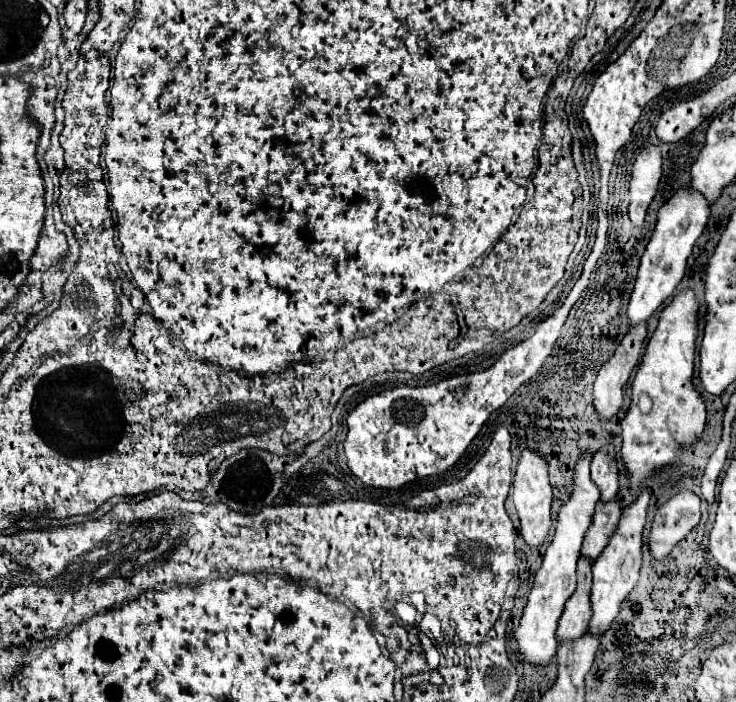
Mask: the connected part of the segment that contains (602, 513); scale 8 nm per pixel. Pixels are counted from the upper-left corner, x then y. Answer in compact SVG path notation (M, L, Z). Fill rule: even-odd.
M613 498L609 502L603 502L599 500L595 504L595 516L591 520L591 526L589 526L589 532L585 534L585 540L583 540L583 556L589 558L591 562L597 560L597 556L603 552L603 548L607 546L615 526L617 526L617 520L619 520L619 512L621 512L621 500Z

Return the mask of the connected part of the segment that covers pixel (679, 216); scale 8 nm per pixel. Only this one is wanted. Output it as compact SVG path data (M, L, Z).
M679 188L665 204L657 210L657 224L651 234L651 240L641 256L635 288L627 306L627 318L629 324L647 322L669 298L675 290L675 286L681 282L687 266L687 258L691 256L691 250L701 236L711 212L711 202L697 192L695 188Z

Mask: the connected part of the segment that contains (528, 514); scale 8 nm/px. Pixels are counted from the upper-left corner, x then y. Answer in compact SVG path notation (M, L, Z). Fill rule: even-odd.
M523 448L519 464L515 468L511 490L513 490L515 508L519 512L521 534L525 538L525 542L531 546L541 546L551 528L551 484L549 484L547 460L543 458L543 454L539 450Z

